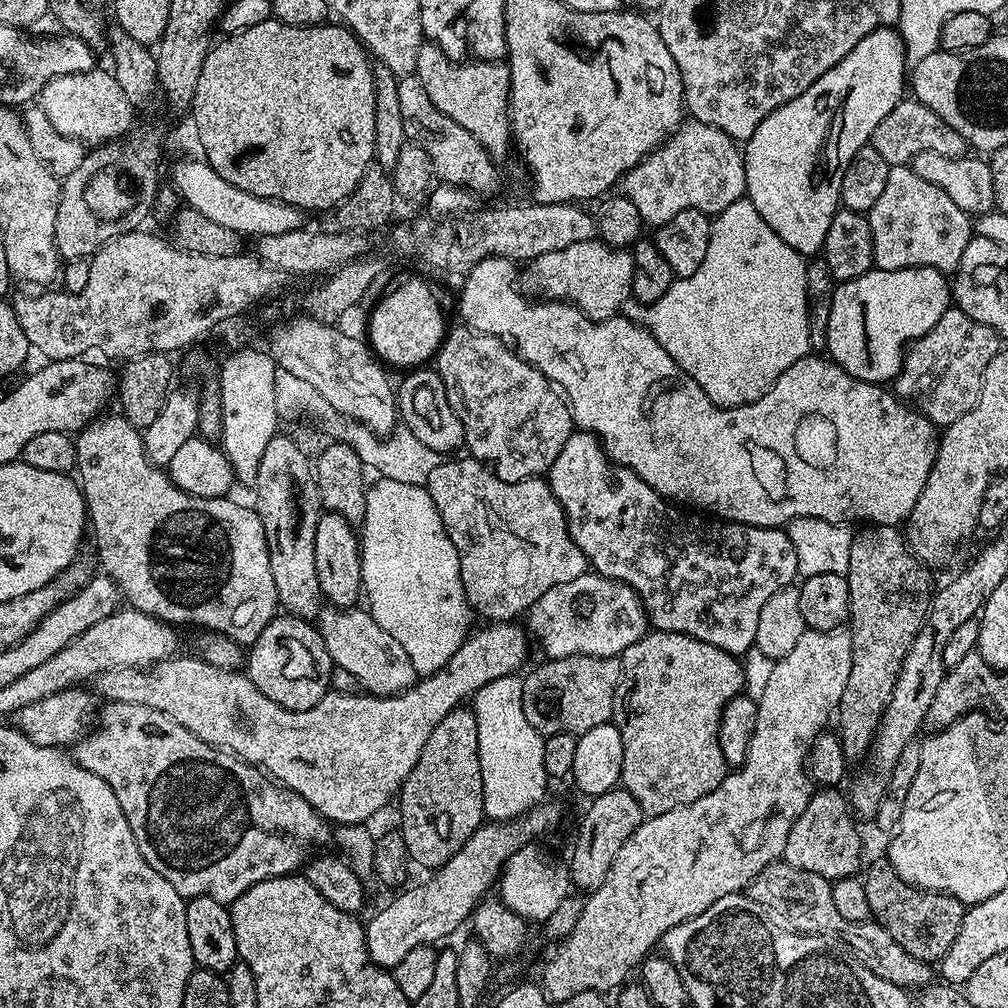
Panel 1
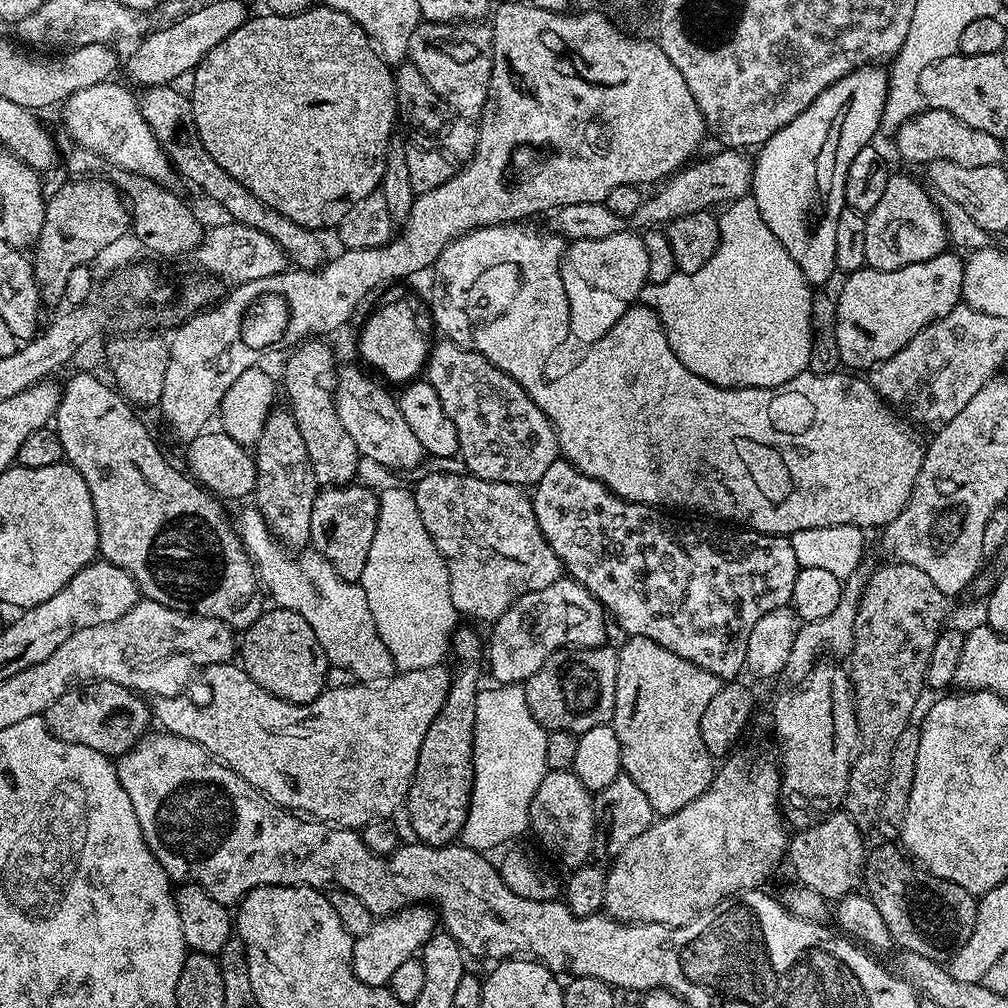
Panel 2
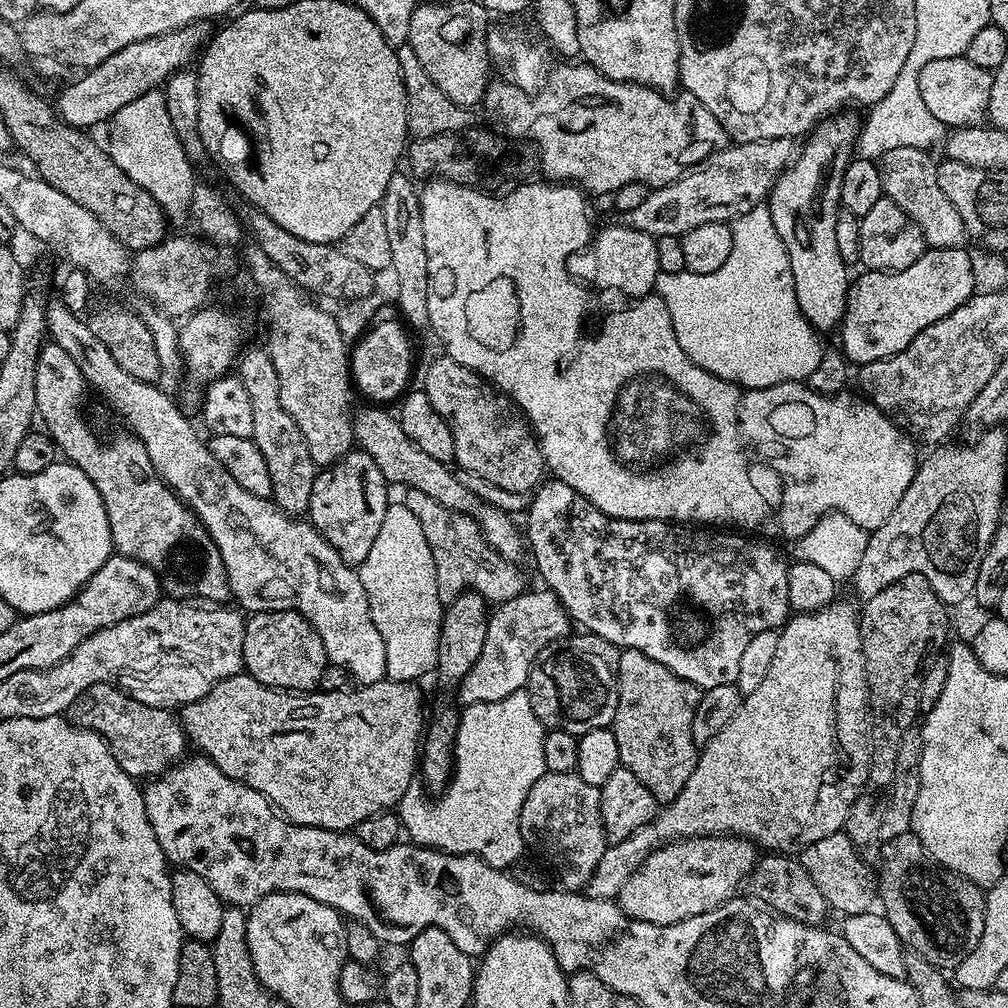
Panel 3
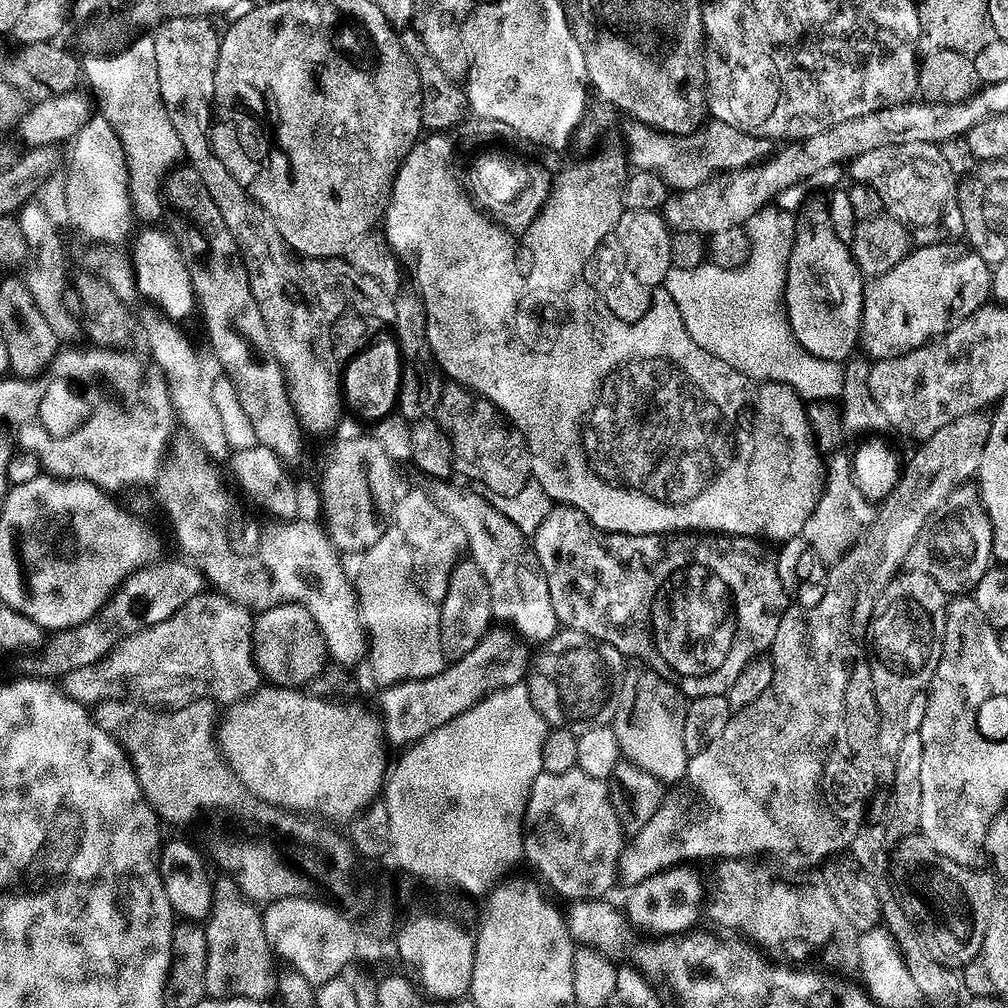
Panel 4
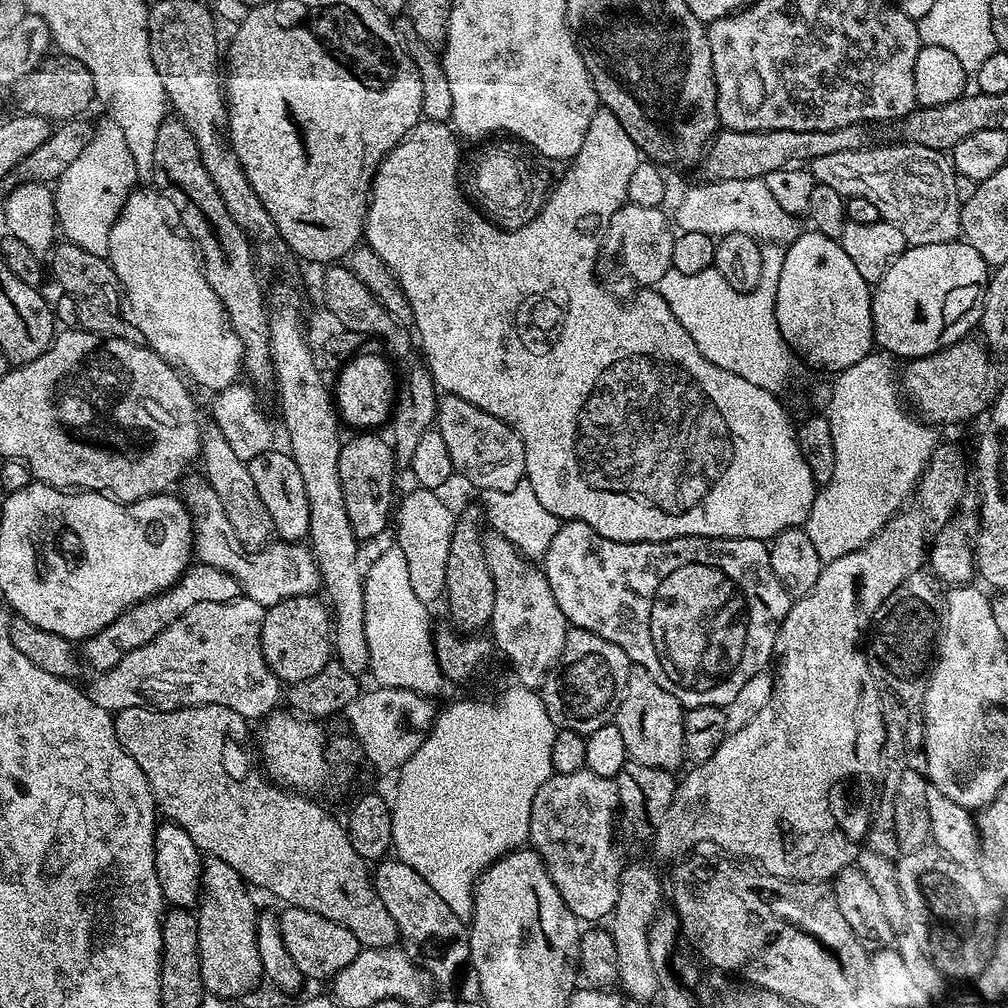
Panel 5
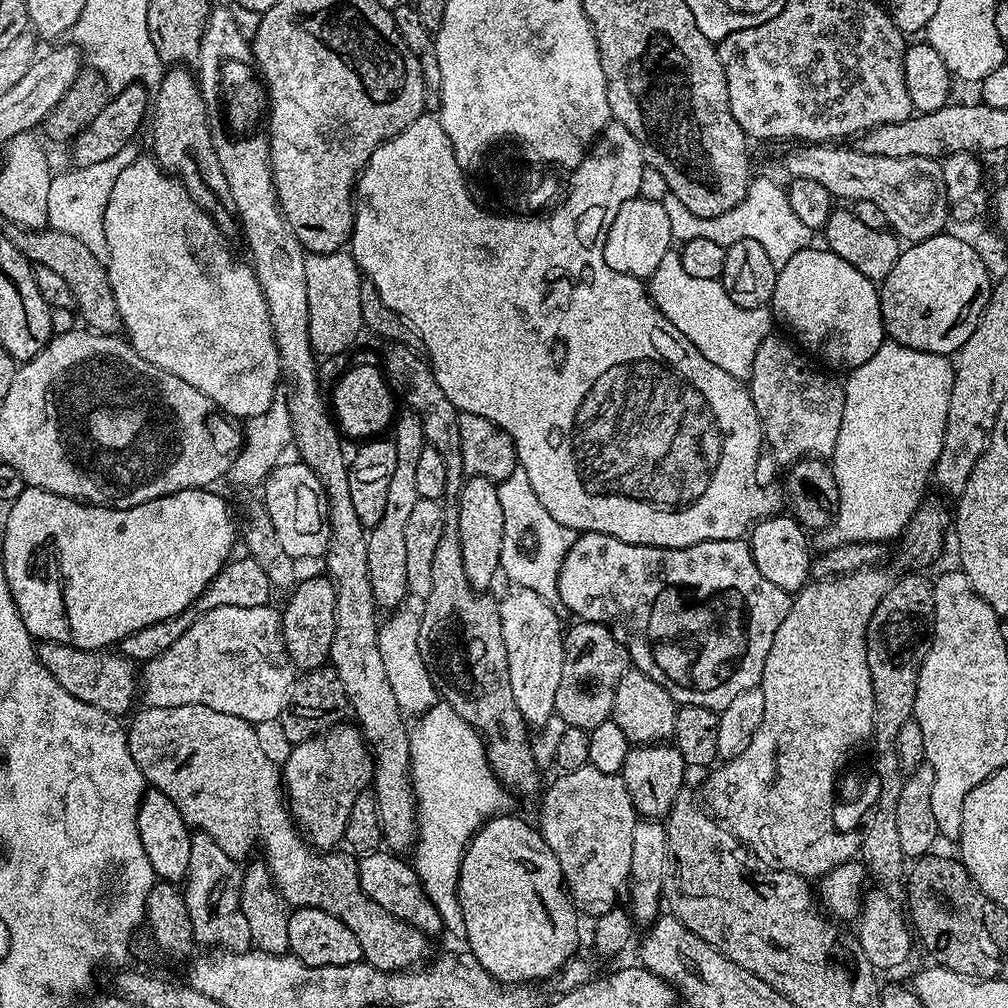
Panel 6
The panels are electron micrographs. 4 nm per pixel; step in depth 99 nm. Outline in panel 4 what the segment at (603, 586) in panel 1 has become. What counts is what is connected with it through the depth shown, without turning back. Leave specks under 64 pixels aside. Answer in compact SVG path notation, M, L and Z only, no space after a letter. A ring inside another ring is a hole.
M493 626L470 654L451 661L438 674L425 680L403 680L401 684L387 685L381 691L384 693L378 707L387 739L393 745L403 746L423 741L436 734L431 732L438 731L443 724L451 725L459 720L461 714L488 696L521 683L530 663L530 652L524 646L525 641L511 627Z

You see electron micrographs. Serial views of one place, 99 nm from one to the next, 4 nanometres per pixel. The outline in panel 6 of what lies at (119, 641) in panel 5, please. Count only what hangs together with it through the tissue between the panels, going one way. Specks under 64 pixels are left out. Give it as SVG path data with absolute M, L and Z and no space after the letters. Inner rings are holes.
M244 554L241 557L241 560L229 559L219 574L208 583L208 589L197 598L193 607L188 608L182 614L171 616L162 622L154 622L154 626L146 626L142 630L130 634L120 641L119 651L133 662L147 662L158 658L166 650L170 650L170 646L174 646L174 642L178 642L178 638L182 638L182 634L186 634L186 630L190 630L190 626L199 618L201 612L209 612L218 606L262 606L268 604L271 601L271 596L274 596L274 589L266 578L266 570L262 570L262 566L258 566L258 562L251 556Z

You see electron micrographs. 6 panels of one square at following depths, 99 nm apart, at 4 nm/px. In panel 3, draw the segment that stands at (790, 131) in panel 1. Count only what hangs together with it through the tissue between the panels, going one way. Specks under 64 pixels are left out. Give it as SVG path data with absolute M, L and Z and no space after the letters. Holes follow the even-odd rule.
M844 110L833 114L812 129L803 141L805 144L802 144L796 159L777 178L772 194L766 201L778 230L778 238L782 238L790 258L798 306L820 334L825 334L831 328L832 331L839 329L848 301L850 268L838 254L834 226L836 216L842 210L842 174L849 160L853 159L856 140L862 129L861 117L856 117L852 112L855 111Z

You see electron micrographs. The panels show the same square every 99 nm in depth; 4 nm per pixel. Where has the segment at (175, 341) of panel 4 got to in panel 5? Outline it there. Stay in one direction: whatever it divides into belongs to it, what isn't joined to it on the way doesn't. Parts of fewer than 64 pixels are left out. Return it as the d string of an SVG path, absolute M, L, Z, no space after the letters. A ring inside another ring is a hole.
M205 427L201 431L199 457L202 459L202 464L204 460L203 479L207 480L209 486L214 490L214 494L218 494L218 502L222 502L222 510L226 514L226 518L230 518L230 526L234 526L234 534L238 534L238 542L249 550L259 550L265 547L274 536L270 510L266 510L261 496L258 495L258 490L254 486L254 478L250 478L250 470L247 463L240 460L237 454L234 454L232 447L230 447L226 438L223 437L222 430L218 427Z

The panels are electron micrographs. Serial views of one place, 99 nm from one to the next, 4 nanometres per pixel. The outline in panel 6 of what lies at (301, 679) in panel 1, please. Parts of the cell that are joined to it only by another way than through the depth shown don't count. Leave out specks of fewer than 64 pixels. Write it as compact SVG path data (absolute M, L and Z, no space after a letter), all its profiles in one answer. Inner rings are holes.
M324 574L308 576L305 580L303 577L287 600L288 605L282 608L280 629L284 635L284 649L288 651L293 665L300 670L325 667L329 663L334 642L336 595L332 581Z

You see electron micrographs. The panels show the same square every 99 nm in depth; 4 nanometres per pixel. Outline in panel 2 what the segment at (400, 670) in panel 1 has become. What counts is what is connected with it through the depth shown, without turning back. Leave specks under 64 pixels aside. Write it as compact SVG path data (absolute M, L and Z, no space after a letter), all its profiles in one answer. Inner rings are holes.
M255 506L242 509L240 517L235 517L234 523L236 531L240 533L244 549L248 551L249 558L256 565L256 578L260 582L261 589L266 593L267 599L275 607L289 608L302 614L302 618L310 622L310 630L314 630L314 638L318 638L331 667L350 670L350 674L354 674L360 682L383 682L397 671L396 663L390 658L390 650L386 650L386 642L382 642L374 626L374 618L366 602L366 590L362 585L358 582L343 580L334 570L334 566L330 566L330 562L326 562L326 558L319 556L315 550L295 552L285 548L268 531L260 509Z

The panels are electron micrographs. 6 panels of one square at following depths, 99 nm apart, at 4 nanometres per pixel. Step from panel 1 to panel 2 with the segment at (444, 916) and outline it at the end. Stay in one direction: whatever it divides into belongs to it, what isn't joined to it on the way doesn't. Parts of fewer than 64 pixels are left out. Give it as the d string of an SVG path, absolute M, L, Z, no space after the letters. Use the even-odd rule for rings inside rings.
M414 904L411 908L403 908L401 912L377 919L365 936L353 939L352 973L366 986L387 986L390 978L394 978L394 970L398 970L402 962L413 959L437 928L437 913L423 904Z

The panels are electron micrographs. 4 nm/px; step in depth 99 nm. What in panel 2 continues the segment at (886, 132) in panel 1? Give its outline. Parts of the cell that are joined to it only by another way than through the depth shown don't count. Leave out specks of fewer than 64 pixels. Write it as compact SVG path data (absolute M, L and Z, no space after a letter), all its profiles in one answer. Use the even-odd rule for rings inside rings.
M925 107L914 118L910 118L895 133L896 152L908 164L927 166L935 160L958 162L958 166L973 168L974 166L990 166L1003 161L1004 148L1001 137L986 134L984 130L974 130L974 126L966 126L966 122L958 122L954 114L946 114L946 110Z

